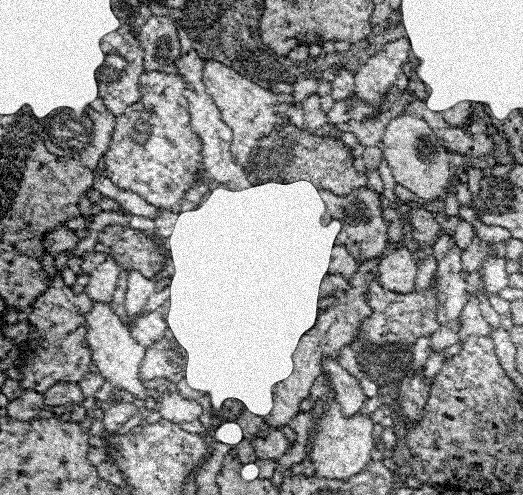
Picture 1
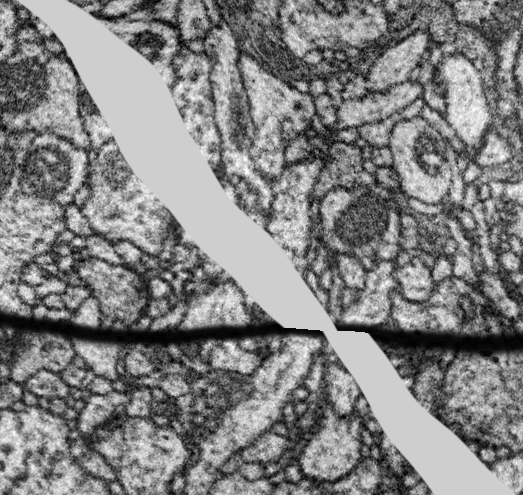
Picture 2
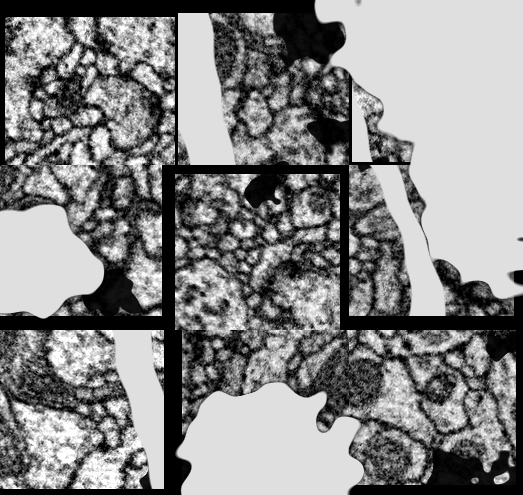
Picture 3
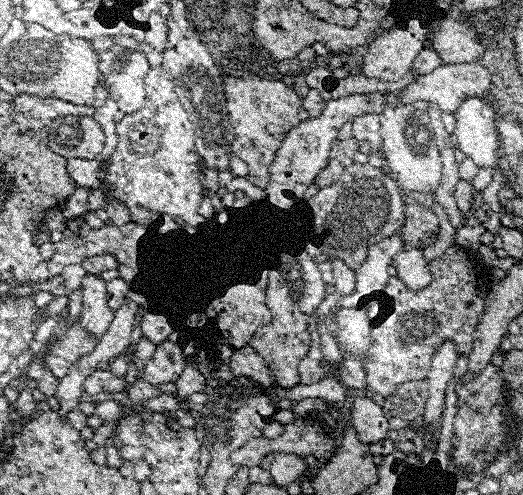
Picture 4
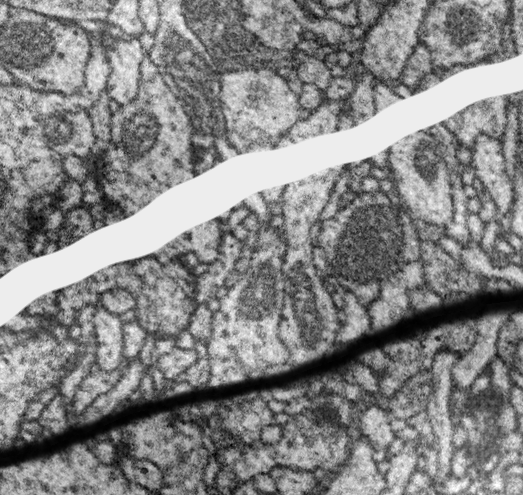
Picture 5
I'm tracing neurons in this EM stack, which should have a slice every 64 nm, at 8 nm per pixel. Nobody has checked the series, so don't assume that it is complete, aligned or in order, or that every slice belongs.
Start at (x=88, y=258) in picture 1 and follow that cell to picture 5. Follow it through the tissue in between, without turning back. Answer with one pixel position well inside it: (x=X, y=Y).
(x=120, y=301)

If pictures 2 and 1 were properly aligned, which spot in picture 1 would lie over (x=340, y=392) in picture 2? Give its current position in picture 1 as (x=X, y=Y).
(x=351, y=400)

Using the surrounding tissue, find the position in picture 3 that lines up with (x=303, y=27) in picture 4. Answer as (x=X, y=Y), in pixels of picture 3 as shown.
(x=96, y=353)

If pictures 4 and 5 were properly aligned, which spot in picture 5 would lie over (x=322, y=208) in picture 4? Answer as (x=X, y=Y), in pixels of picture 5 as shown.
(x=331, y=235)

